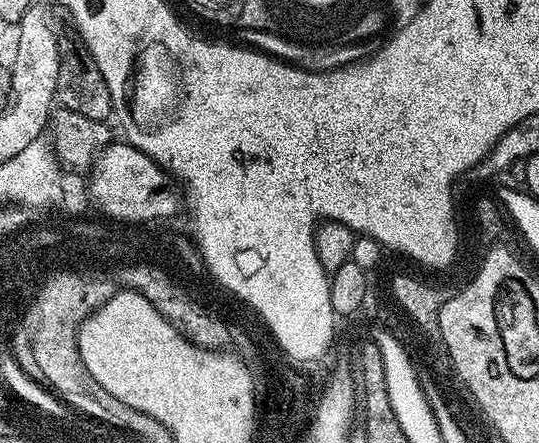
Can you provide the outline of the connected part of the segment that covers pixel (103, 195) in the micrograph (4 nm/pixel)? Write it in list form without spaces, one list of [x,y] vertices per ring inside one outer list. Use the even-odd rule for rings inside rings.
[[[106,145],[95,158],[89,176],[90,200],[105,216],[112,217],[107,218],[112,222],[159,221],[162,217],[173,216],[181,209],[180,190],[173,184],[167,170],[132,145]]]

